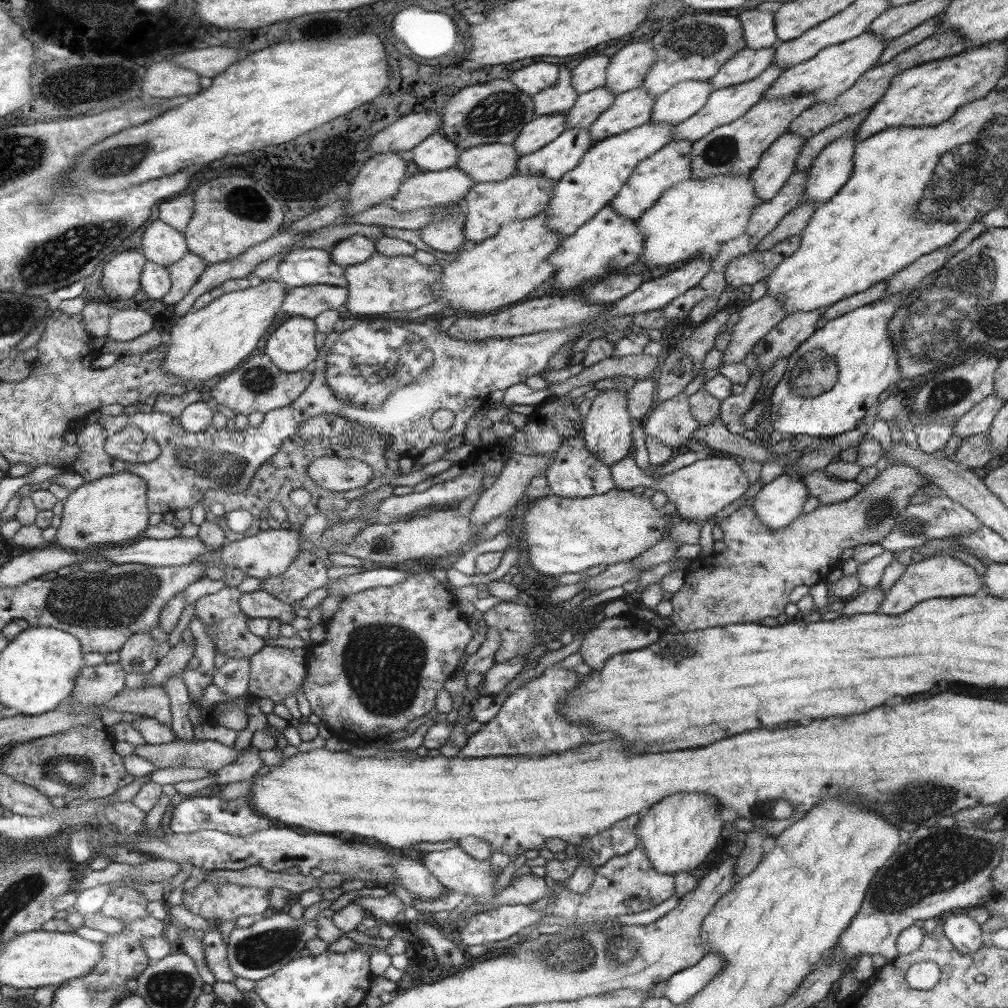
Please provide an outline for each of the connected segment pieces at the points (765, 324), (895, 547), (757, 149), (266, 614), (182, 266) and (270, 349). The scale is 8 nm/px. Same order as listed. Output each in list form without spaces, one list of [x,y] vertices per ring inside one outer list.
[[[764,295],[740,311],[740,319],[730,331],[732,336],[728,348],[723,351],[724,365],[741,362],[758,343],[784,317],[784,302],[778,296]]]
[[[941,494],[937,497],[931,497],[926,503],[911,504],[898,514],[896,517],[896,525],[882,541],[878,542],[884,550],[890,552],[899,551],[902,549],[918,548],[922,544],[926,544],[934,538],[950,538],[952,535],[962,535],[970,533],[982,527],[982,522],[978,520],[967,508],[961,504],[954,502],[951,498]]]
[[[812,94],[804,97],[765,100],[762,98],[744,117],[733,123],[719,126],[709,136],[701,138],[693,146],[693,179],[706,180],[710,176],[738,176],[751,173],[757,168],[762,156],[783,134],[789,132],[790,124],[814,104]]]
[[[258,589],[250,593],[242,593],[240,597],[242,612],[251,618],[278,618],[291,623],[296,617],[293,604],[286,604],[269,592]]]
[[[188,252],[181,261],[176,262],[176,264],[171,265],[167,268],[170,274],[170,279],[173,281],[172,288],[169,290],[169,293],[165,297],[162,297],[161,300],[164,304],[177,304],[182,298],[190,292],[190,289],[200,281],[202,274],[208,269],[208,264],[199,258],[197,255],[191,254]]]
[[[301,316],[290,317],[270,336],[265,353],[283,371],[298,372],[316,360],[314,320]]]

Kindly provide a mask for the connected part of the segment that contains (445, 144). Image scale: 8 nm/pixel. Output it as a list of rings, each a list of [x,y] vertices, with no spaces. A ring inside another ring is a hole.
[[[436,132],[415,146],[412,152],[414,164],[424,173],[456,167],[461,149],[458,144],[446,140],[442,134]]]

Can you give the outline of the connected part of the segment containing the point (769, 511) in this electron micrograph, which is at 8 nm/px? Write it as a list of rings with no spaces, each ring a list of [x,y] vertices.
[[[787,473],[764,485],[751,505],[764,526],[786,528],[802,514],[809,490],[800,481],[794,481]]]

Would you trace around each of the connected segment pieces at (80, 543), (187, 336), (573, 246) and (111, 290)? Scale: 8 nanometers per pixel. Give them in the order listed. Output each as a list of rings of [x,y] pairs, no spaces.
[[[133,472],[116,473],[114,476],[102,478],[94,483],[85,483],[72,496],[66,500],[62,514],[62,524],[58,528],[57,540],[62,546],[74,551],[88,551],[100,549],[104,544],[124,544],[128,540],[134,540],[144,532],[148,526],[149,507],[146,506],[146,490],[149,490],[147,483],[141,476]]]
[[[278,281],[255,282],[246,290],[224,294],[206,308],[190,310],[179,317],[166,337],[169,348],[162,361],[162,370],[182,380],[199,382],[236,368],[256,350],[264,330],[272,324],[280,306],[285,304],[288,288]]]
[[[607,205],[597,217],[586,222],[574,235],[562,238],[556,252],[550,254],[549,266],[553,267],[555,273],[550,278],[548,288],[562,292],[577,290],[584,282],[621,272],[632,262],[636,263],[636,260],[641,259],[644,241],[636,221],[621,218]]]
[[[138,249],[119,253],[105,267],[102,284],[107,296],[116,300],[128,300],[141,289],[141,275],[148,260]]]

